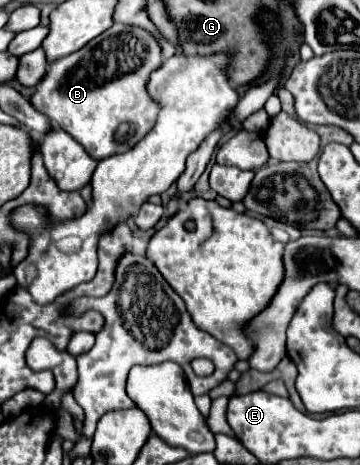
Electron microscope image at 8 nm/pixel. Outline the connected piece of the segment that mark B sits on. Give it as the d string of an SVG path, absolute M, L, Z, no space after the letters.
M114 23L80 51L54 61L35 87L32 105L100 161L132 149L154 127L158 105L148 97L146 81L160 65L160 47L148 31Z

